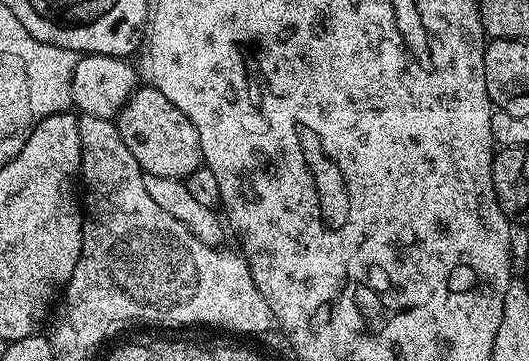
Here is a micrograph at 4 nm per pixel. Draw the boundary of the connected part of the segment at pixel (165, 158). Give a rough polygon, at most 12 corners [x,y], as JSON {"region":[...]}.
{"region":[[153,85],[119,109],[144,175],[204,165],[197,128]]}

